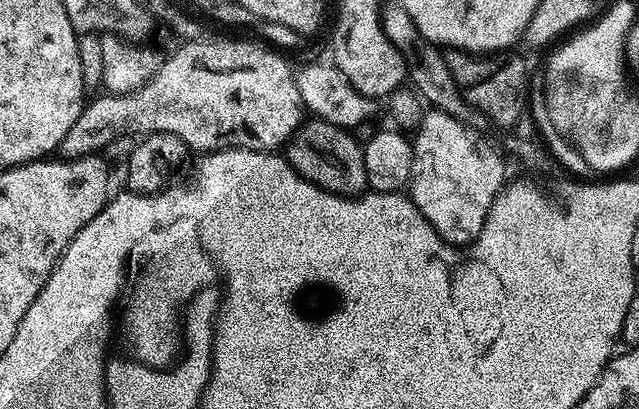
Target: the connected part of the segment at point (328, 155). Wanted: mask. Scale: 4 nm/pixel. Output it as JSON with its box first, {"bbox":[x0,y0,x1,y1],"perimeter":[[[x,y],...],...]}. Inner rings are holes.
{"bbox":[286,118,368,196],"perimeter":[[[320,118],[301,121],[286,143],[286,157],[300,177],[312,182],[319,190],[359,196],[365,193],[368,186],[363,145],[345,127],[323,122]]]}

